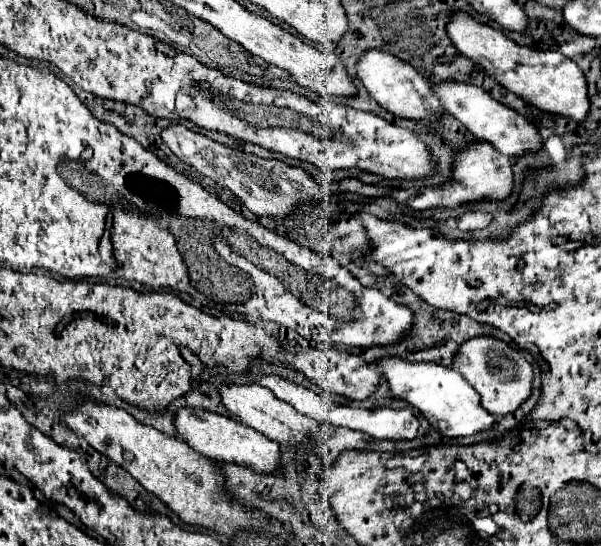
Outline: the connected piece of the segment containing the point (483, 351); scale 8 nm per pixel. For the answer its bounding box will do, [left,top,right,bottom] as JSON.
[452,336,532,416]

